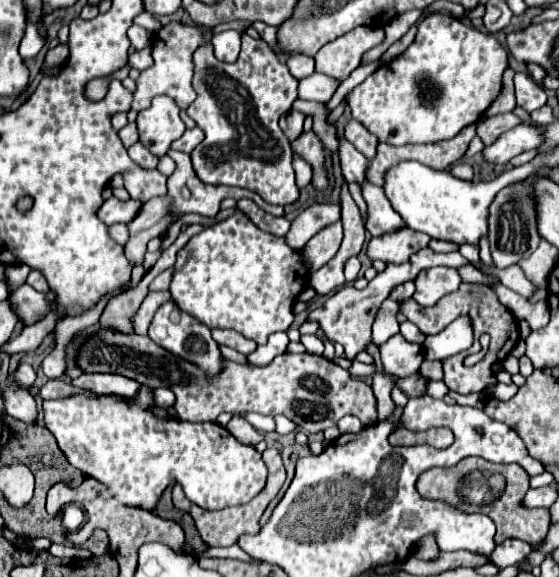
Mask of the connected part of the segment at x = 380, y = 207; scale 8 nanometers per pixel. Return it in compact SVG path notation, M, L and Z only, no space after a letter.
M367 182L367 186L363 186L363 198L365 198L367 210L369 210L369 220L367 220L365 228L369 230L371 236L381 236L381 234L405 228L403 218L393 210L383 188Z

